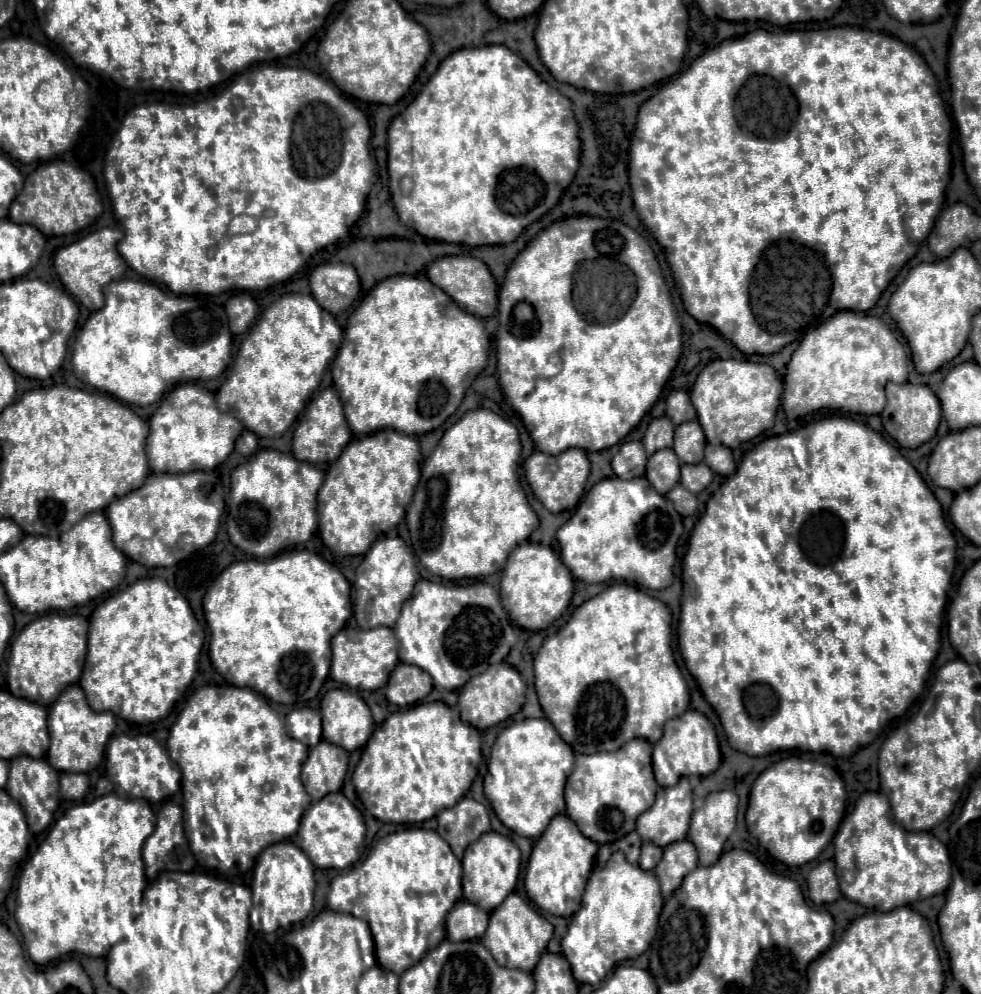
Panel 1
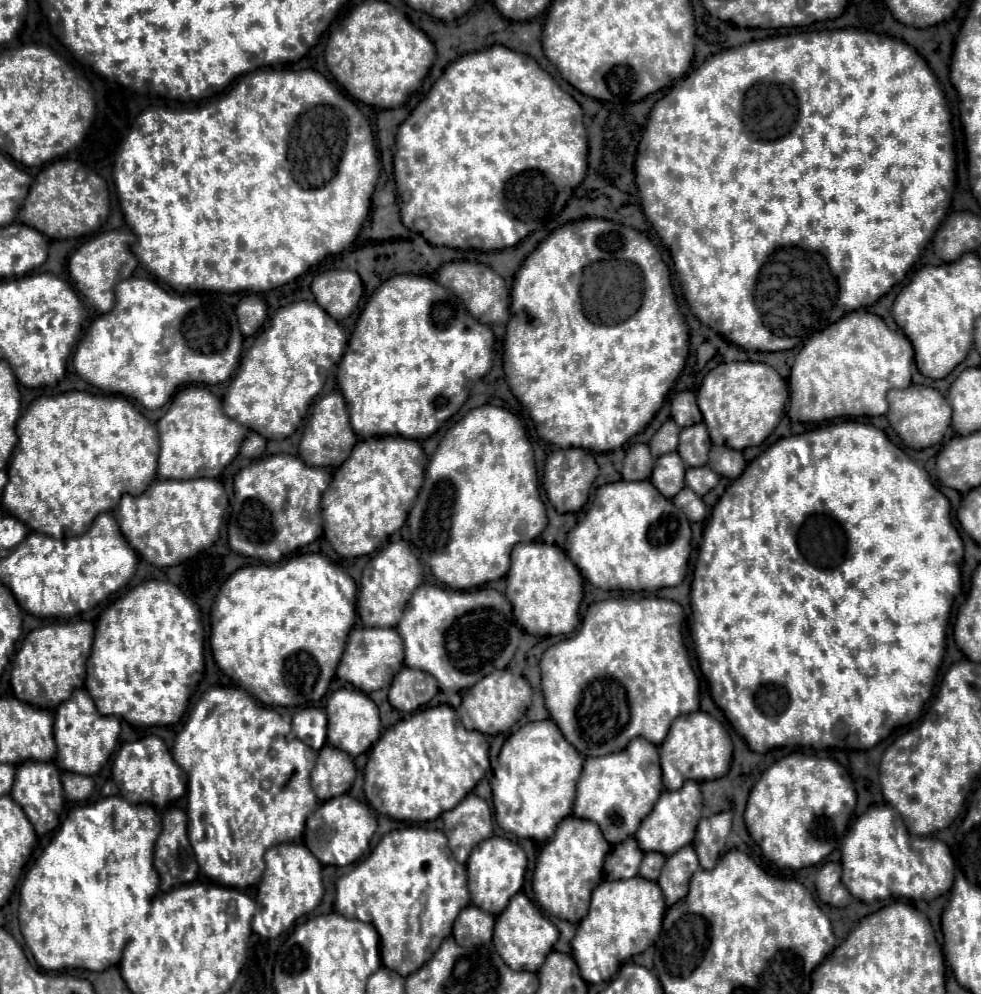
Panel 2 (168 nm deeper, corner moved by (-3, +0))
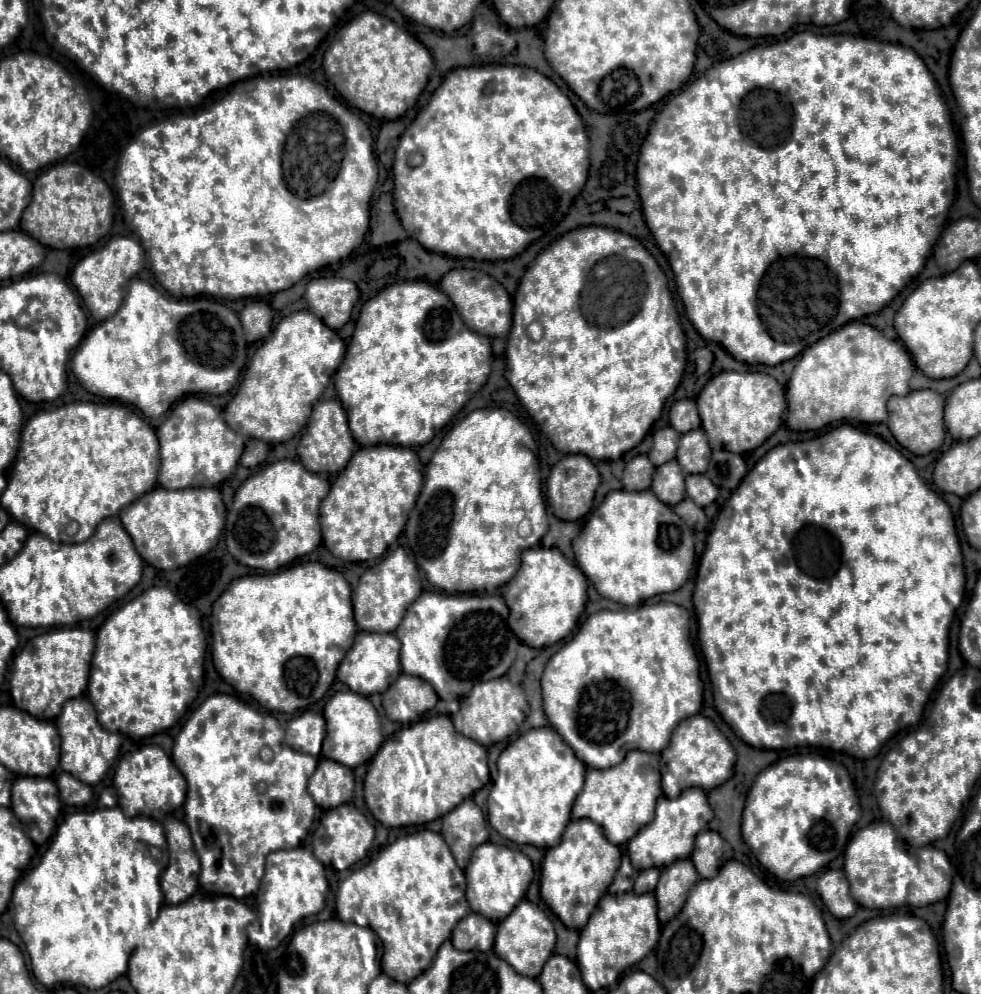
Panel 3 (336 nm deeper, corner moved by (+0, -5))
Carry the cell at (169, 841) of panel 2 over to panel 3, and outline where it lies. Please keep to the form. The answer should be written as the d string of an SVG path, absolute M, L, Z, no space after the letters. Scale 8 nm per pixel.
M168 818L164 830L170 848L170 864L162 876L162 892L166 904L180 904L196 892L200 860L184 822Z

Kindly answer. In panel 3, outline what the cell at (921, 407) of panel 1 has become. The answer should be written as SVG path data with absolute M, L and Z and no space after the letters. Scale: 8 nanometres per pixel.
M912 390L906 396L892 396L888 400L888 428L894 434L894 438L912 454L924 456L932 450L938 450L944 442L946 430L944 430L944 396L934 390Z

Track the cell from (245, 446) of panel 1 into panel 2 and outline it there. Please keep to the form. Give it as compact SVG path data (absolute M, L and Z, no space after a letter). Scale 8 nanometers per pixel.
M249 433L240 447L240 454L251 459L260 458L265 451L266 443L266 439L259 433Z

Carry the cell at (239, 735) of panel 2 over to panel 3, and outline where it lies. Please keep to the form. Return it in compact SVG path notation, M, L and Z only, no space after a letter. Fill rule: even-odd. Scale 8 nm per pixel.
M214 694L202 702L180 730L172 748L172 760L188 782L184 822L190 828L192 842L200 854L202 888L212 894L228 894L234 898L254 894L264 874L266 856L276 850L300 846L310 832L316 804L308 796L306 784L312 770L316 770L318 758L288 748L284 744L284 730L274 716L254 710L234 696ZM264 746L274 752L270 762L260 760L260 750Z

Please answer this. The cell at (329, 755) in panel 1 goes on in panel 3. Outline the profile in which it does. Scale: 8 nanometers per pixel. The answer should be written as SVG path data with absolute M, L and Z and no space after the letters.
M322 758L316 772L308 780L308 792L322 810L336 808L352 798L354 774L348 766Z

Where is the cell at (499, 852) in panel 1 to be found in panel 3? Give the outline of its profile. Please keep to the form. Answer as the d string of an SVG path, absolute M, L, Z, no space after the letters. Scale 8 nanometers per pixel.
M484 842L482 846L478 846L474 850L470 866L466 868L466 880L468 880L466 900L472 908L472 912L476 912L492 922L500 922L526 896L526 890L528 890L528 884L532 882L532 878L534 878L534 868L526 854L522 854L520 850L512 850L508 846Z

